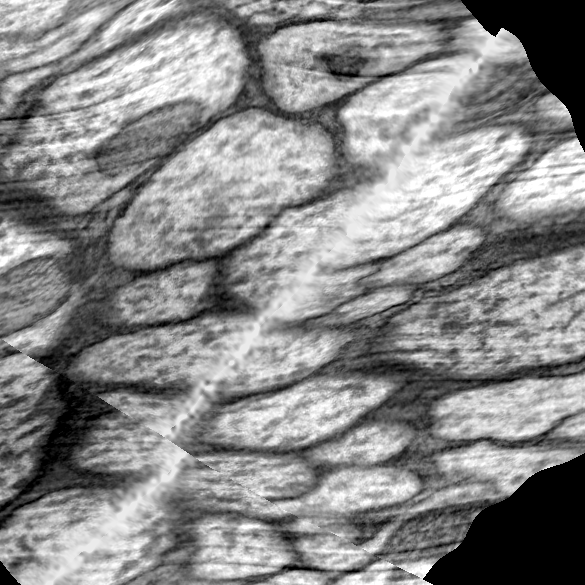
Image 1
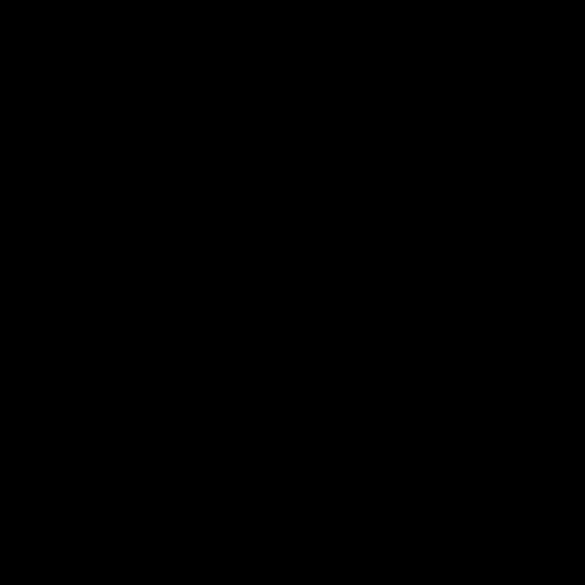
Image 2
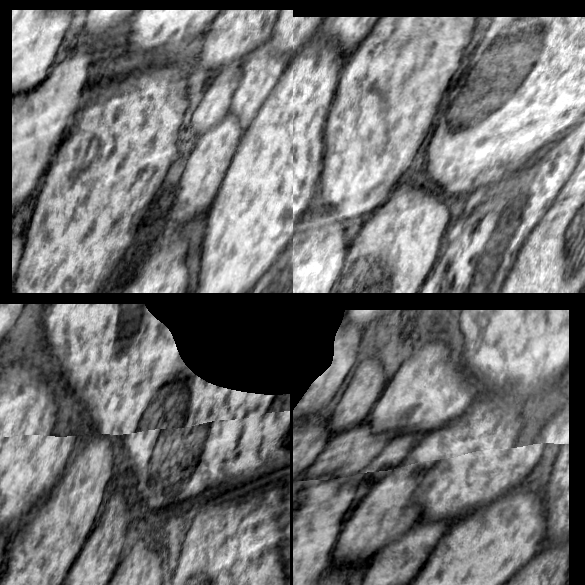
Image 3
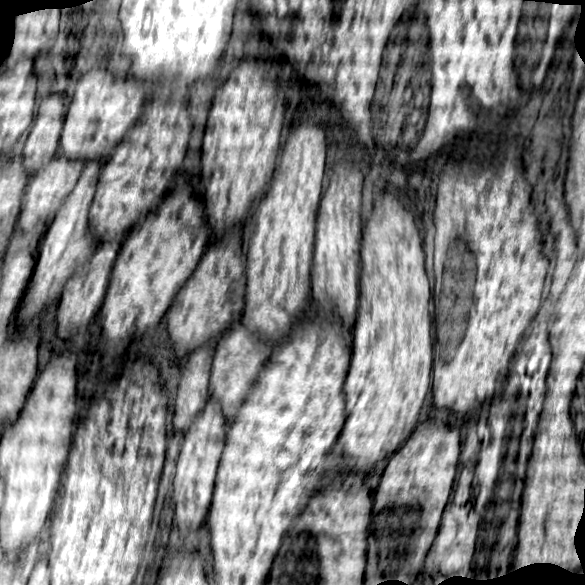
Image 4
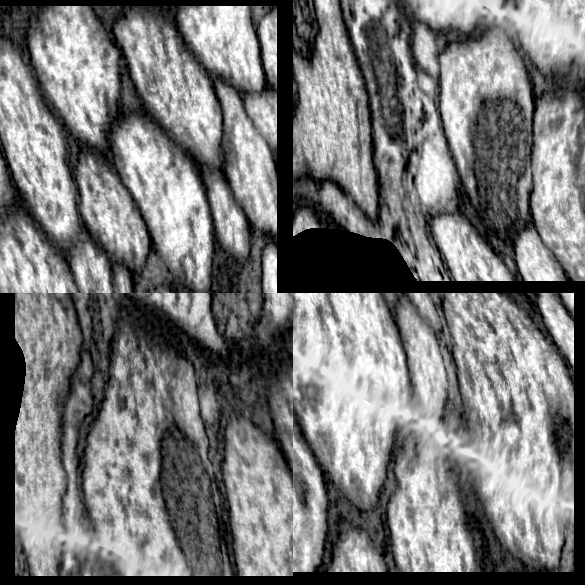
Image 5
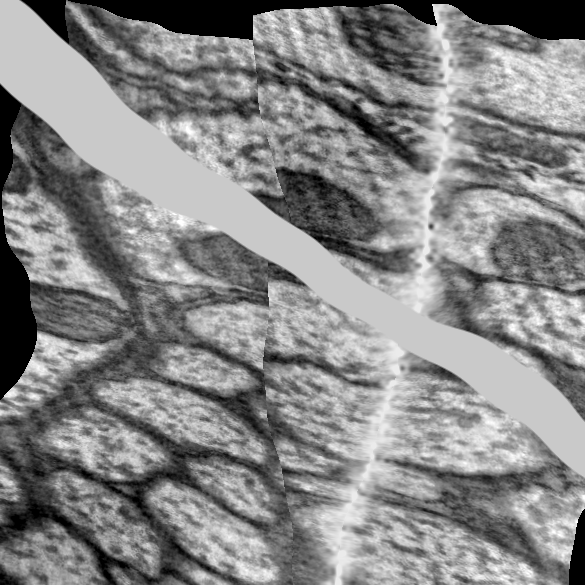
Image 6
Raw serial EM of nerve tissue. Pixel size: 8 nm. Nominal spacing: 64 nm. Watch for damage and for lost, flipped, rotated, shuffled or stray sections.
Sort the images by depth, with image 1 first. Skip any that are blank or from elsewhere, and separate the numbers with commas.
1, 4, 3, 5, 6

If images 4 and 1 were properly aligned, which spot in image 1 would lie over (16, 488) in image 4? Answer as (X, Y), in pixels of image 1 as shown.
(554, 415)

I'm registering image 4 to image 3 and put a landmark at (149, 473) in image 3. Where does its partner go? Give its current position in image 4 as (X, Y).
(369, 120)

